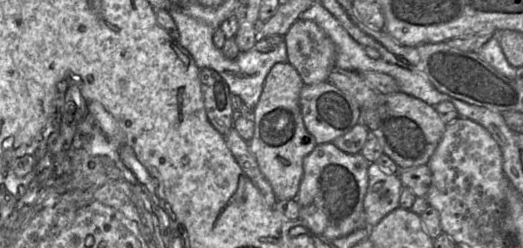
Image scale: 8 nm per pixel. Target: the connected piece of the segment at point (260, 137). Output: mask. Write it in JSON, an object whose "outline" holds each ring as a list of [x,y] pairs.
{"outline":[[[288,62],[275,64],[268,73],[261,96],[253,108],[254,134],[247,141],[251,153],[257,160],[260,171],[269,182],[277,200],[296,199],[303,177],[303,160],[311,153],[317,143],[313,135],[305,128],[299,103],[299,96],[304,83],[297,70]]]}

